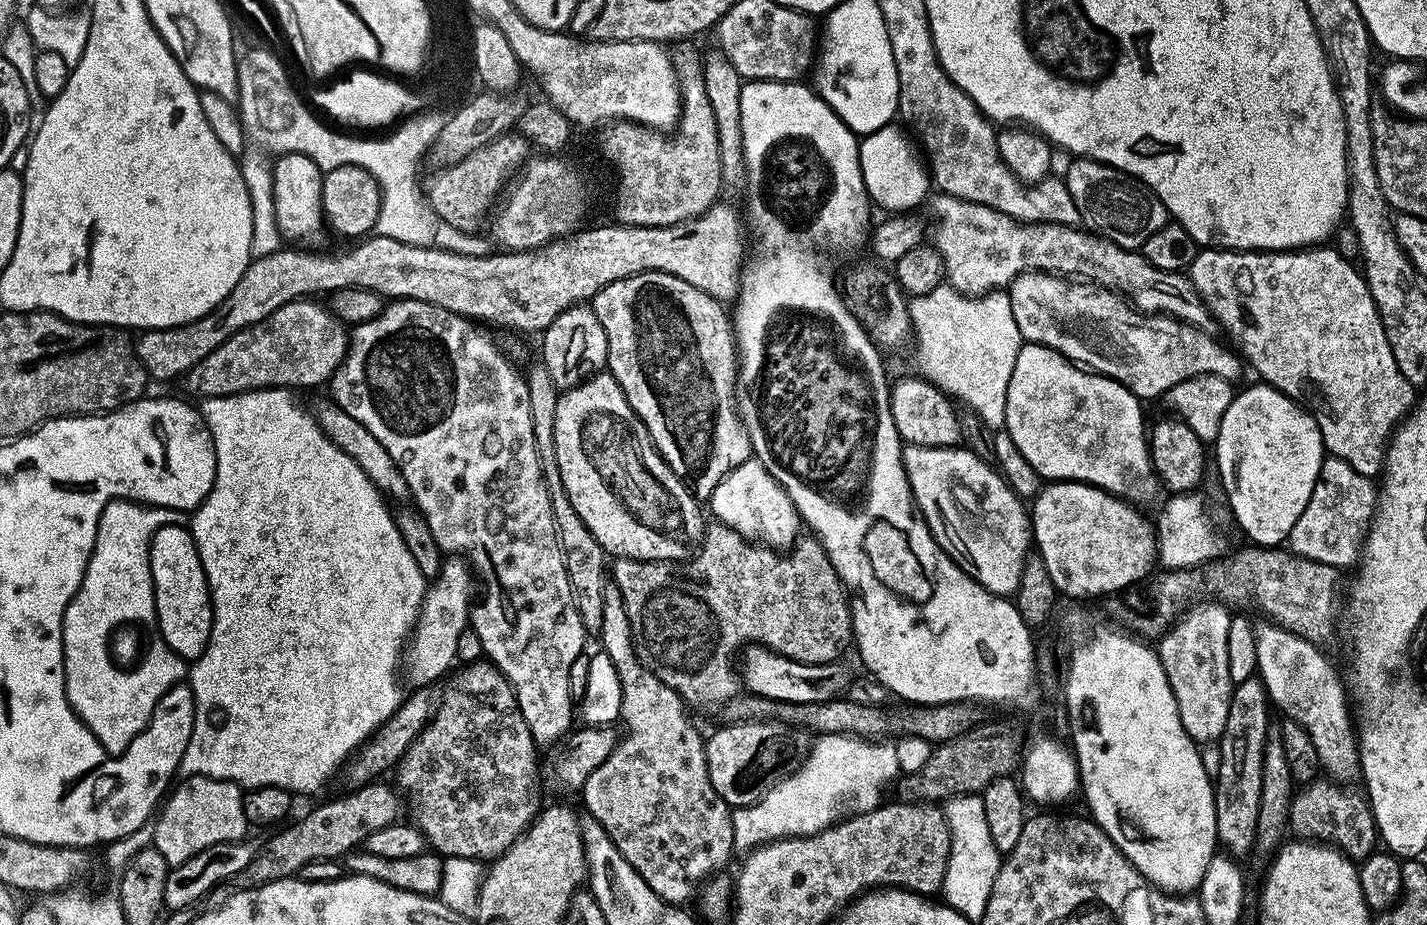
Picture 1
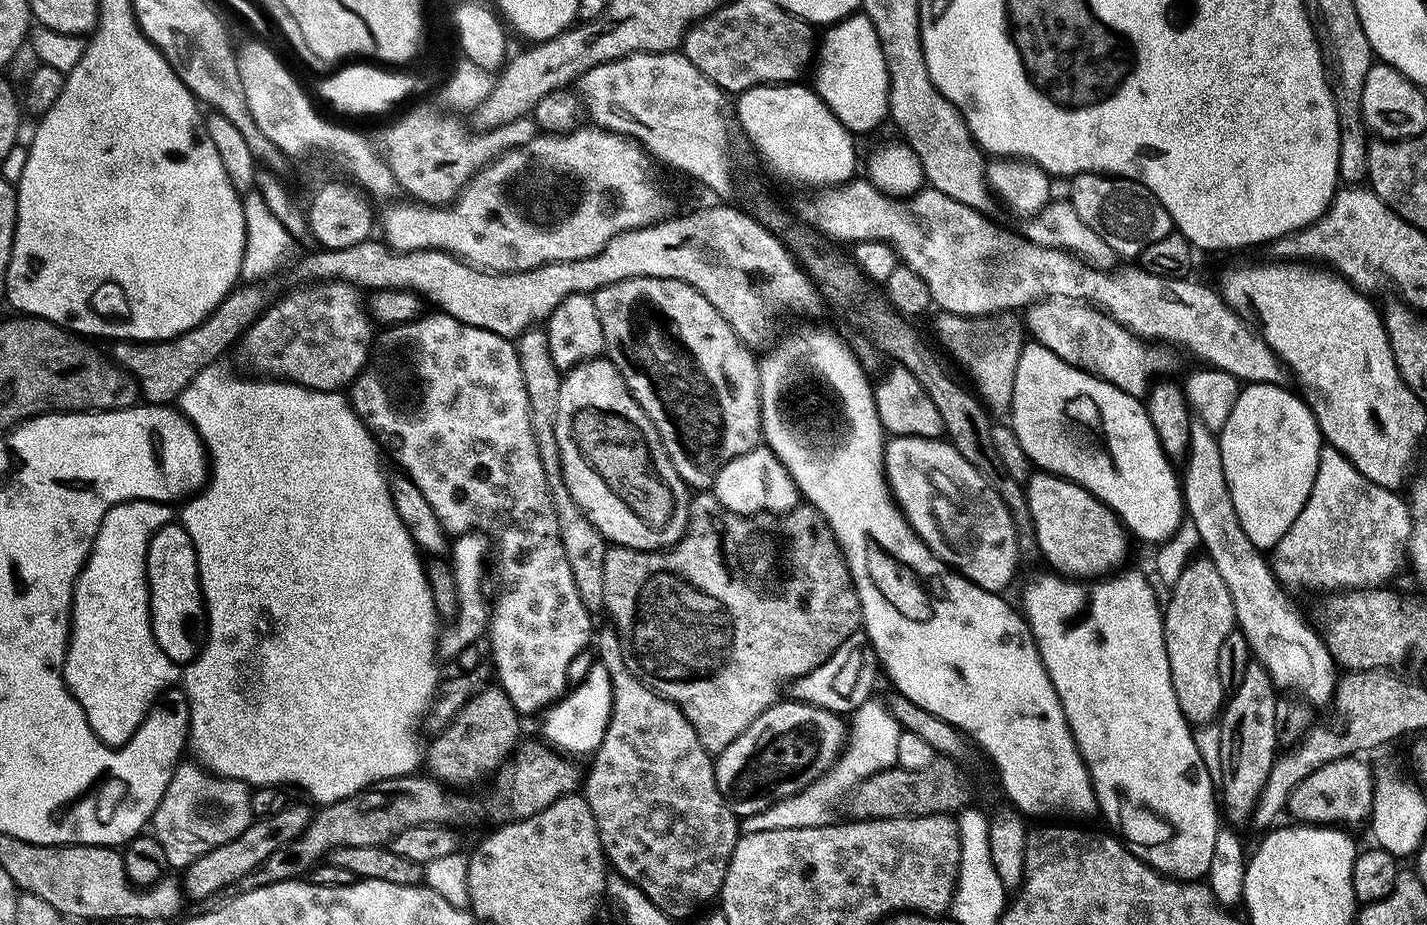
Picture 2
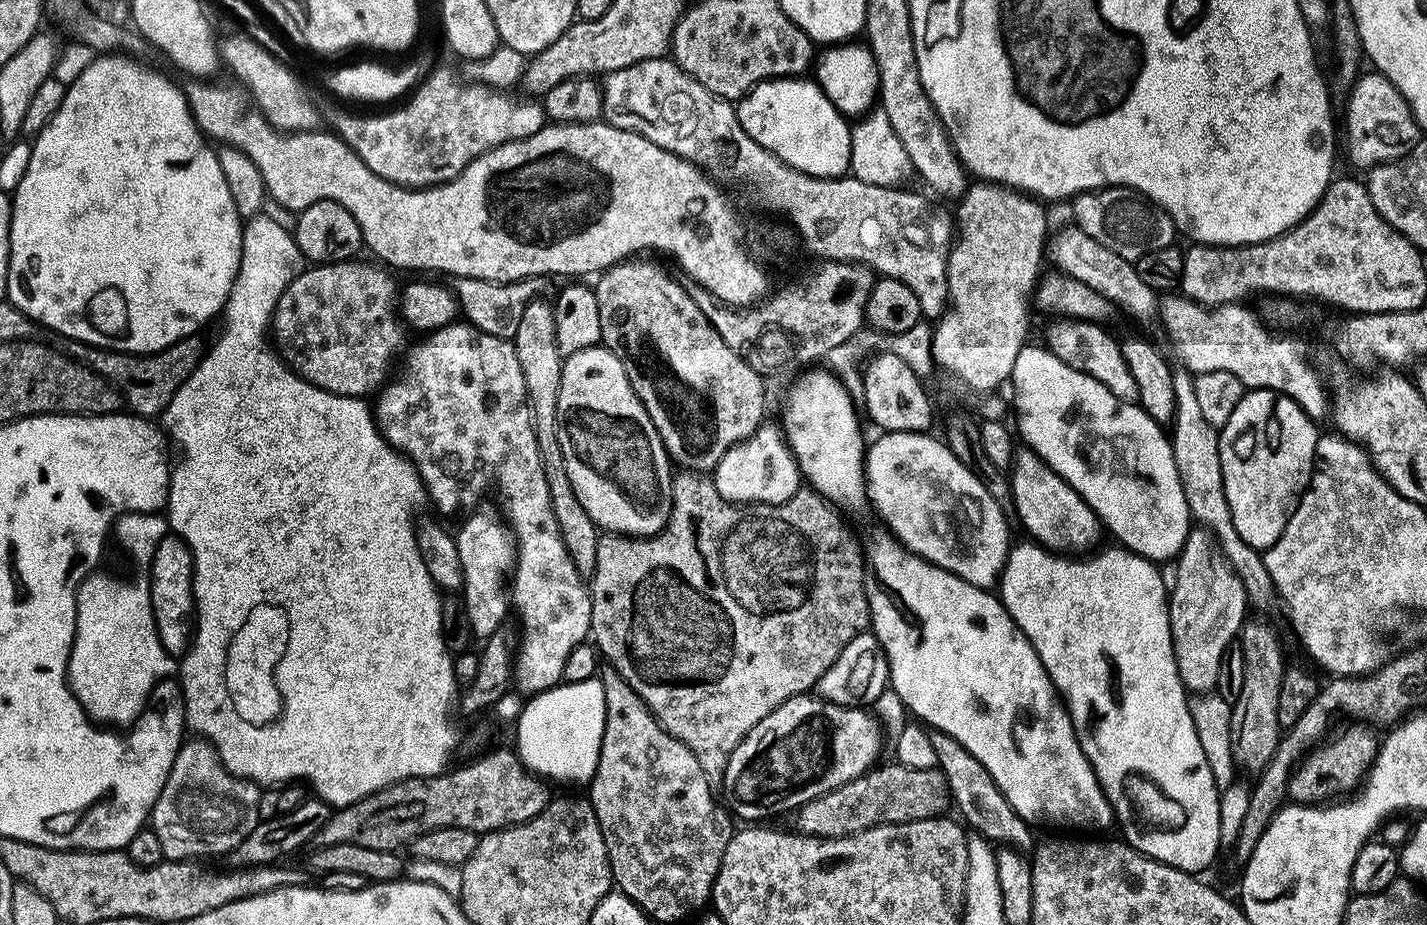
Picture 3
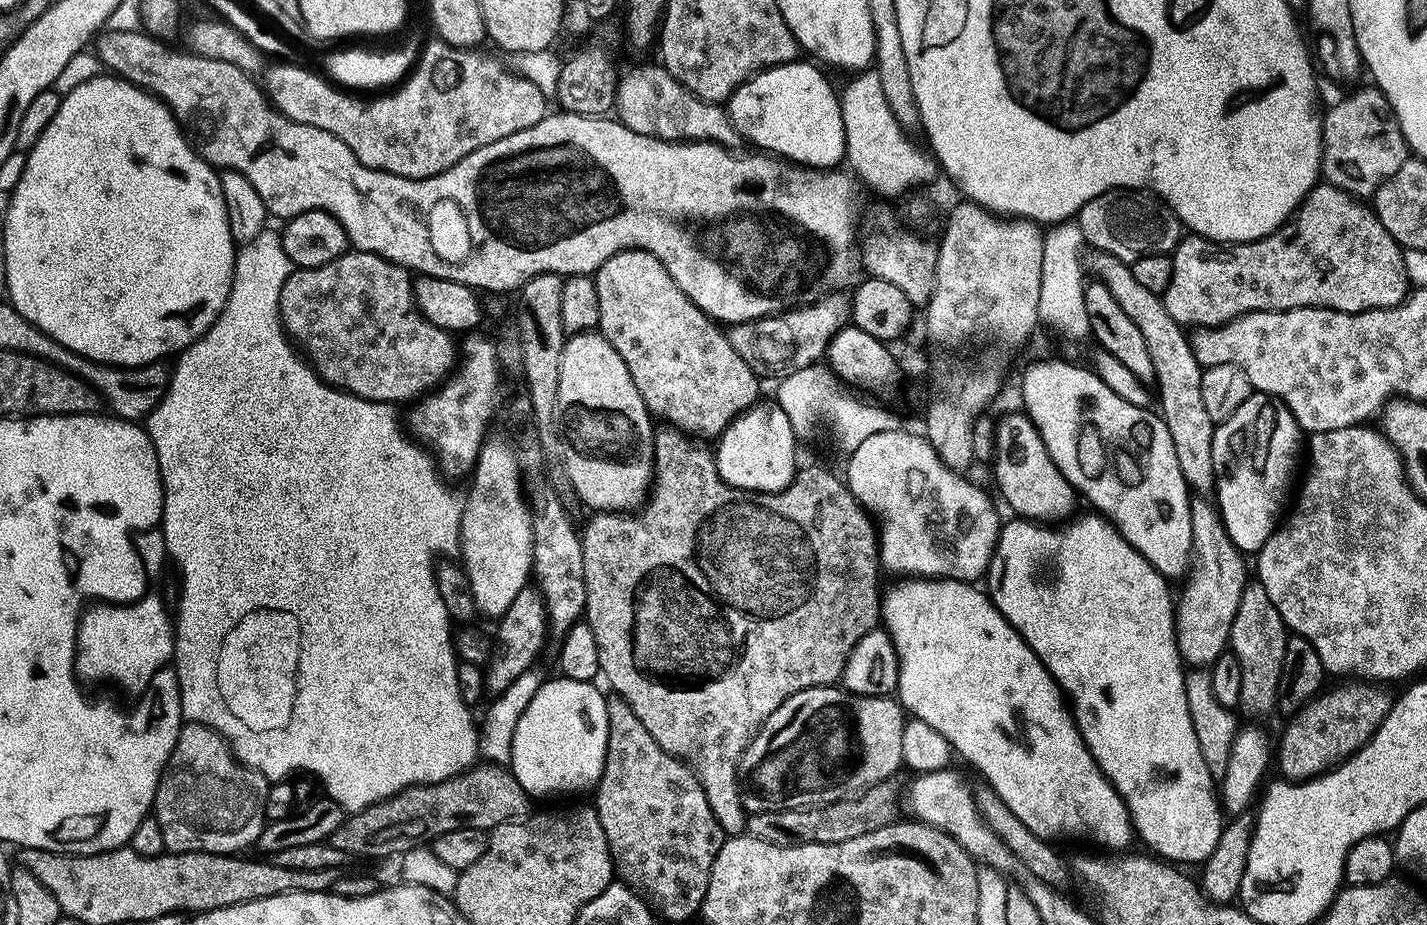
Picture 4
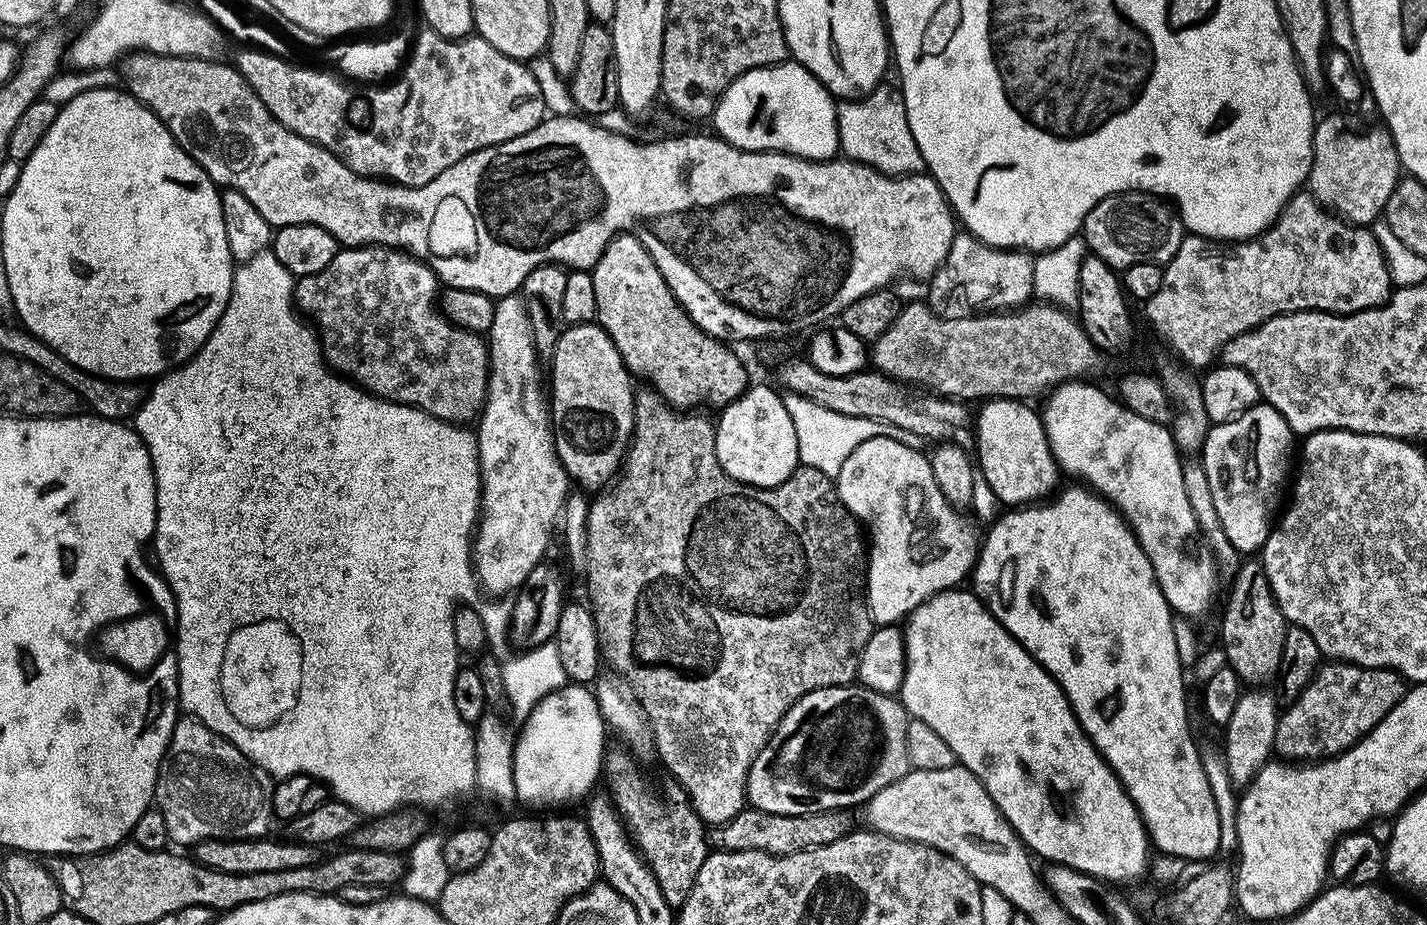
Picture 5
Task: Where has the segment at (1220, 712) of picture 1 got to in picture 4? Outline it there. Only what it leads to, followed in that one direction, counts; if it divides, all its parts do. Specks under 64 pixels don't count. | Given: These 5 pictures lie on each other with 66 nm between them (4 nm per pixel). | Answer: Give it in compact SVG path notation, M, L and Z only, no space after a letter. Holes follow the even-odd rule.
M1196 498L1192 500L1190 530L1192 531L1192 563L1190 565L1192 581L1185 586L1184 593L1178 596L1174 604L1176 645L1180 651L1181 661L1185 665L1193 668L1207 668L1229 647L1228 635L1232 629L1234 614L1238 614L1238 602L1242 602L1244 586L1250 580L1250 568L1249 565L1248 568L1244 565L1245 553L1236 548L1217 505L1211 499Z

